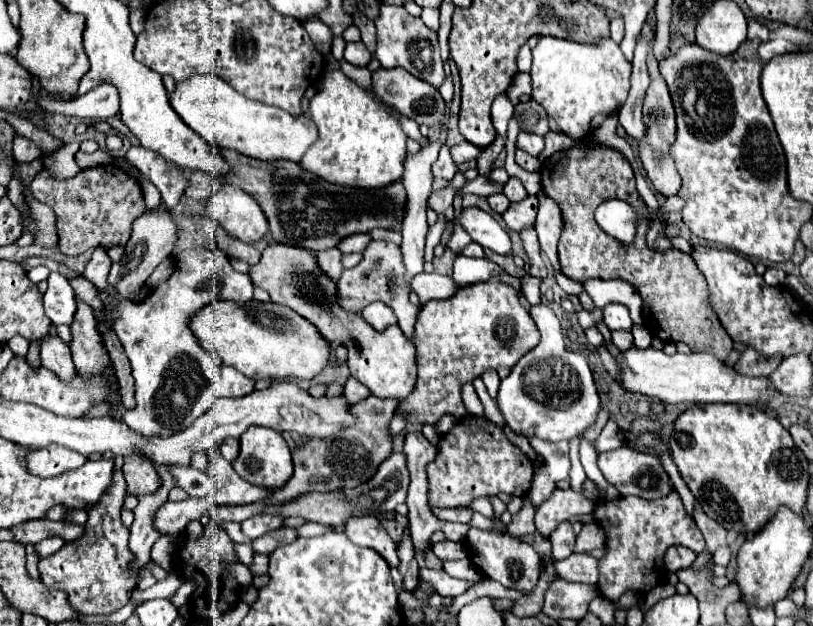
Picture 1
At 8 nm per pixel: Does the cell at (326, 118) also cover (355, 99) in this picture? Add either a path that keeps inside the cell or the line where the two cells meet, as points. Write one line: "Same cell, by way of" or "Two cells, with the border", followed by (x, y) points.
Same cell, by way of (337, 115), (345, 115)

